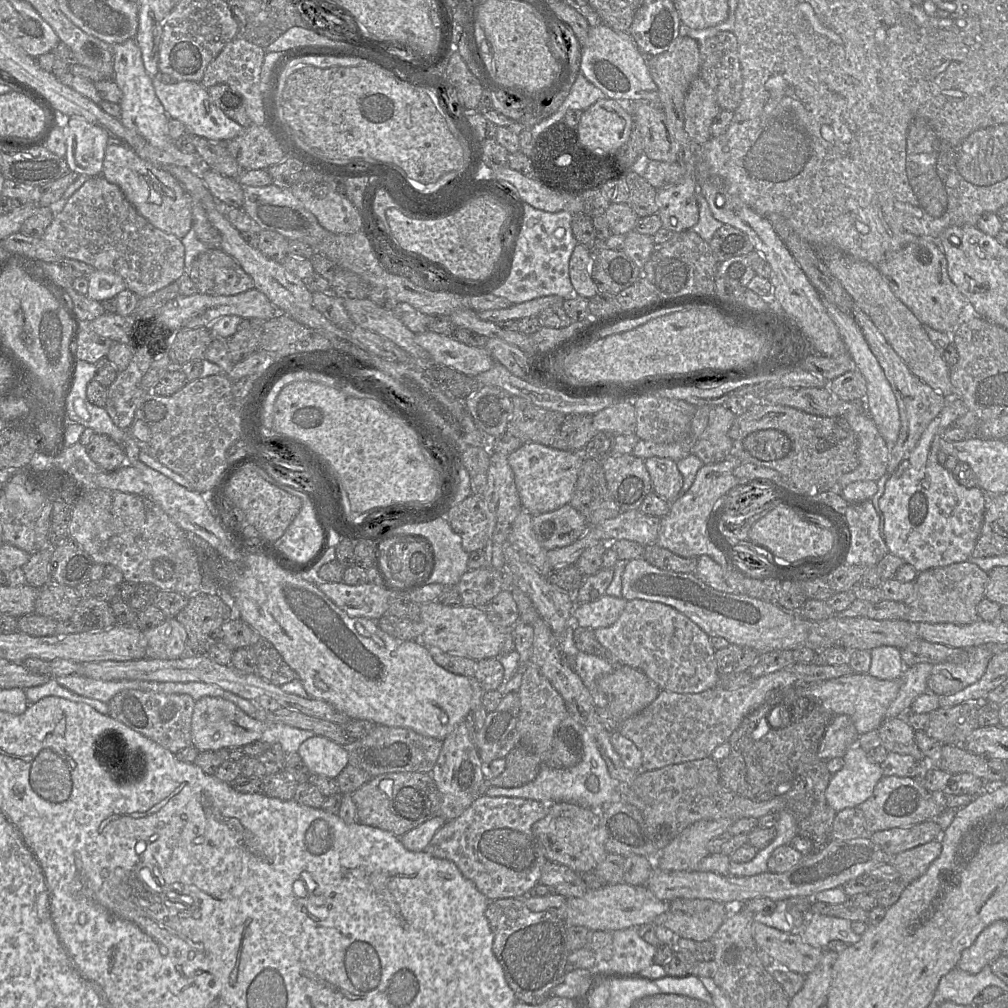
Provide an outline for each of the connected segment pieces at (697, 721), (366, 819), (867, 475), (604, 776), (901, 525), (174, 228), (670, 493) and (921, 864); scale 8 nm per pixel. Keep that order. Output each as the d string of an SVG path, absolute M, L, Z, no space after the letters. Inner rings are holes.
M784 668L735 689L716 686L700 693L660 690L653 702L639 713L621 721L616 731L631 740L641 751L642 770L708 758L717 746L728 741L751 711L775 693L781 693L797 684L796 674L791 669Z
M391 772L371 778L358 788L352 798L359 823L386 830L398 838L438 814L441 794L431 773Z
M867 411L848 412L842 416L847 419L856 434L859 464L856 469L840 477L836 488L840 492L843 487L855 481L878 481L887 472L890 454L890 446Z
M583 727L583 744L584 754L577 765L570 768L556 769L543 764L537 777L532 782L513 788L490 787L486 791L486 795L490 797L503 796L531 799L545 804L565 802L578 804L581 807L596 811L601 811L612 802L622 801L620 800L620 794L618 794L619 782L609 774L607 764L597 747L595 737L585 727ZM590 776L595 776L599 779L599 790L597 792L589 790L586 786Z
M958 396L946 398L947 404L944 406L941 412L929 423L929 425L921 435L916 447L909 454L909 457L900 464L898 469L893 474L891 474L890 478L886 482L884 493L879 499L879 507L884 516L884 540L887 545L888 552L895 556L898 556L899 558L903 559L906 563L912 565L918 573L931 568L943 567L954 563L965 562L970 559L971 553L981 531L986 504L988 501L988 495L979 486L967 488L961 485L955 479L952 472L946 469L943 465L941 465L938 462L940 443L941 440L943 439L943 432L945 428L948 427L950 424L954 423L957 419L959 419L969 411L964 401Z
M119 140L109 142L105 150L102 176L120 188L128 202L154 227L180 240L192 228L191 199L182 185L166 170L140 158Z
M670 458L645 459L645 465L652 481L652 491L669 503L678 498L683 486L683 476L676 463L677 461Z
M935 839L897 854L891 858L890 863L899 872L899 880L907 886L927 871L929 865L939 857L941 851L942 843L940 839Z

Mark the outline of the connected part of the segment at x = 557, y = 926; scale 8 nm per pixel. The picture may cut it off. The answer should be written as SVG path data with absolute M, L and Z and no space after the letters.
M518 898L493 900L489 903L485 914L494 934L493 953L504 971L505 979L513 990L517 1002L541 1004L551 996L552 989L566 974L567 958L572 952L567 937L569 926L553 913L529 910Z

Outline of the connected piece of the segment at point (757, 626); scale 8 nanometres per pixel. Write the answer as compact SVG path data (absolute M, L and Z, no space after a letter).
M644 558L627 562L622 575L622 597L627 601L641 599L669 605L691 619L709 637L723 637L731 644L752 648L760 654L800 647L809 647L815 651L826 648L826 641L816 633L815 623L801 617L797 612L786 611L774 601L716 590L695 573L660 568Z

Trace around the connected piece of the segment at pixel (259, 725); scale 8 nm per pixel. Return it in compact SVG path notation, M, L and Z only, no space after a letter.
M204 696L195 701L192 721L192 745L203 751L218 751L226 747L243 747L261 739L265 723L249 716L233 702L221 697Z

